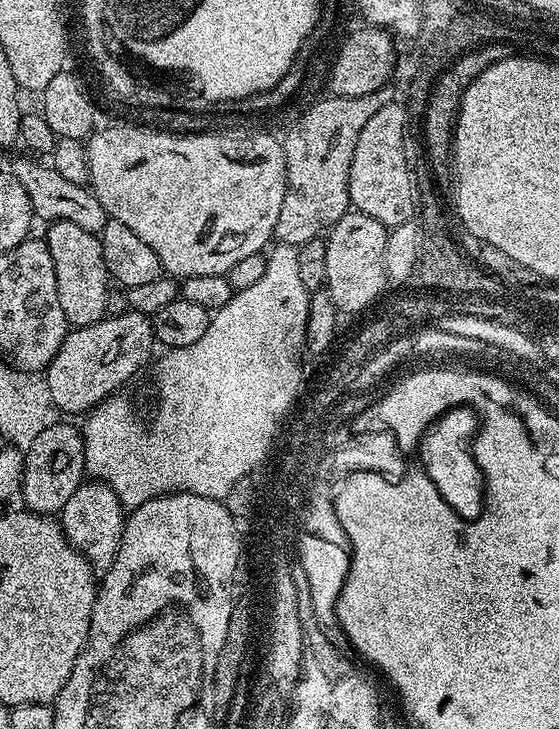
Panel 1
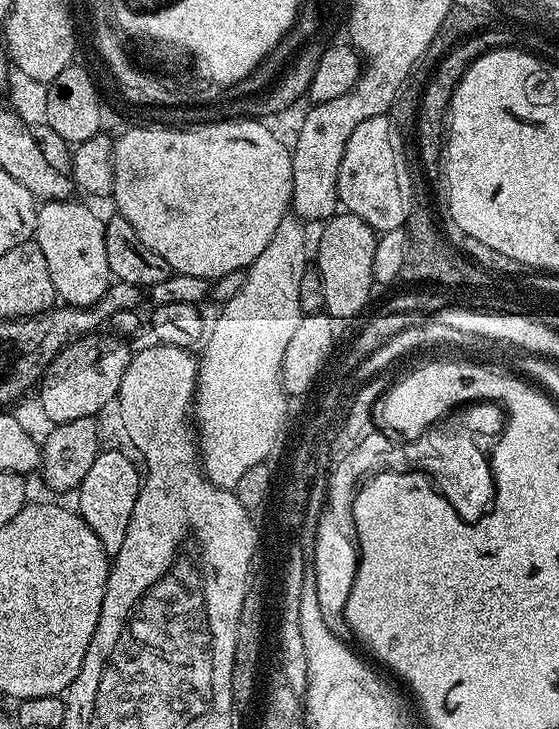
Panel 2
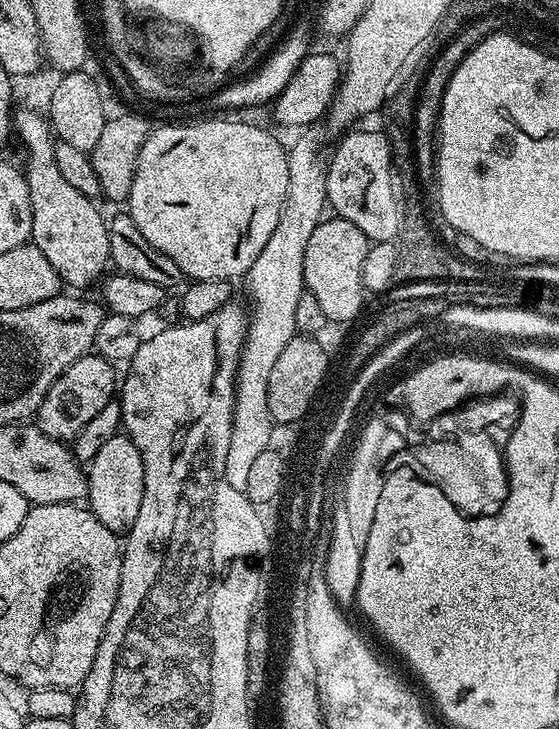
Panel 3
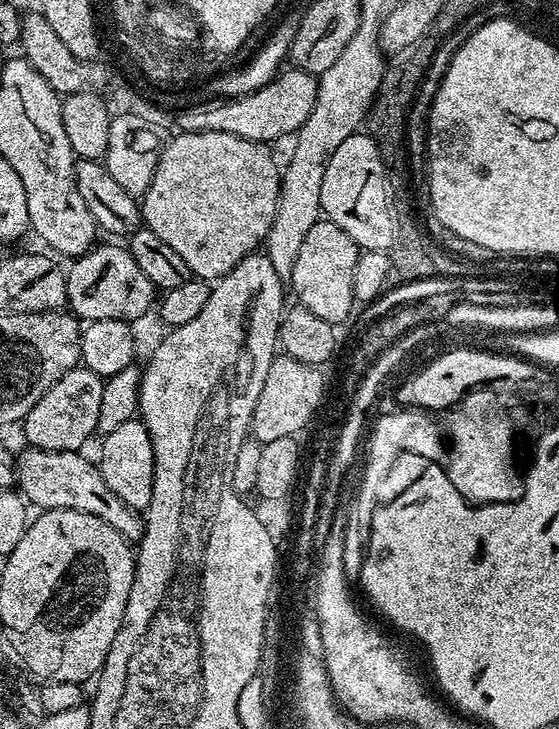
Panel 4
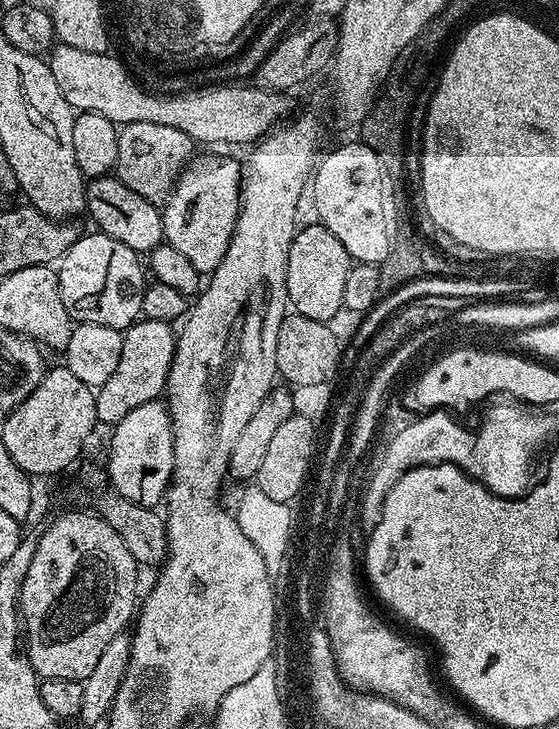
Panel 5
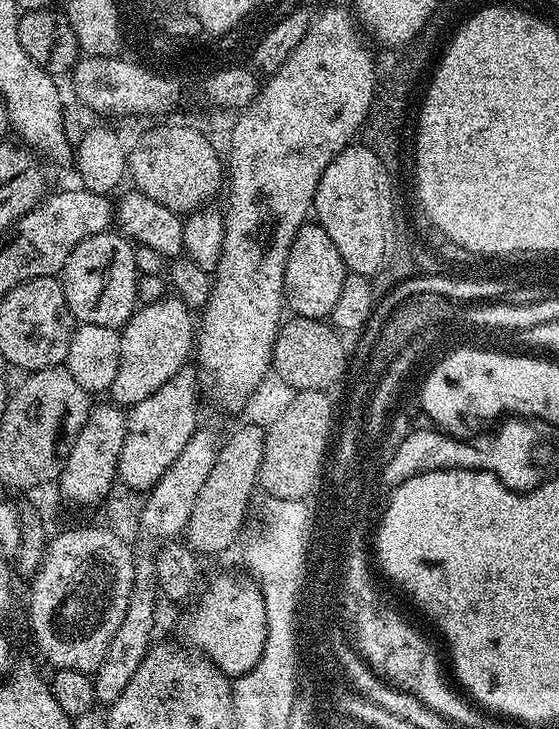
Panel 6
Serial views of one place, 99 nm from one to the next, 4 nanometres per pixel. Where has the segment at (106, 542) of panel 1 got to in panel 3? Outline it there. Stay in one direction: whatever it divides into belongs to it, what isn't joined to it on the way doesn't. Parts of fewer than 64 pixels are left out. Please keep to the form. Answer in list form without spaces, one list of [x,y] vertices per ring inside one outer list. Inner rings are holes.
[[[127,434],[112,436],[102,445],[102,450],[94,454],[94,458],[87,465],[86,475],[87,507],[96,515],[98,522],[106,526],[106,530],[127,534],[134,526],[134,518],[138,518],[138,509],[142,507],[144,467],[142,454],[138,454],[138,446],[134,446],[134,442]]]

